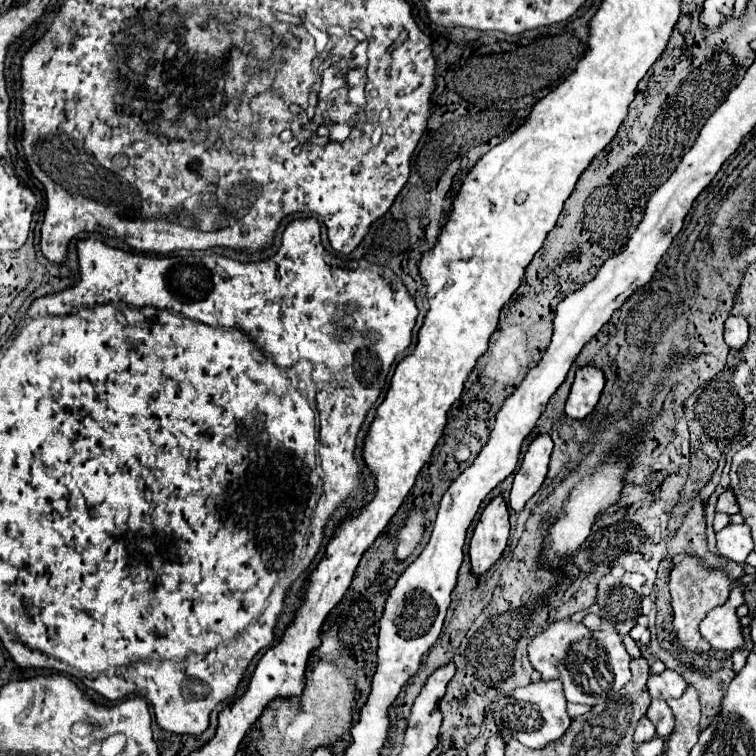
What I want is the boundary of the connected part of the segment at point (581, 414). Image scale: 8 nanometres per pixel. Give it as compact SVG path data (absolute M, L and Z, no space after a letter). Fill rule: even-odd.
M584 367L576 373L576 379L572 383L568 401L566 401L566 417L570 419L586 419L602 393L604 387L604 375L596 367Z

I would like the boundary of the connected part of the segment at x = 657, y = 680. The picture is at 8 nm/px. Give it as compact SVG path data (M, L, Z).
M666 669L664 673L660 675L650 675L648 679L648 691L650 691L650 697L654 699L678 699L684 691L686 691L688 683L676 673L676 671L670 671Z

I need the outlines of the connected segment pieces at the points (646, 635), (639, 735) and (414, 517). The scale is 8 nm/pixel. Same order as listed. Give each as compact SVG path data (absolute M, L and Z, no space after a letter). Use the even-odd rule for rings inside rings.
M636 625L636 627L630 631L630 637L632 637L636 643L640 643L640 645L648 645L648 641L650 641L650 631L648 631L648 627L644 627L644 625Z
M644 717L640 723L638 723L638 727L636 727L636 733L634 733L634 743L646 743L646 741L650 741L652 737L656 737L656 729L654 729L654 725Z
M416 507L412 509L412 513L406 519L406 525L398 533L398 539L400 539L400 545L396 549L398 559L406 559L414 551L414 547L422 539L422 531L424 531L424 509Z

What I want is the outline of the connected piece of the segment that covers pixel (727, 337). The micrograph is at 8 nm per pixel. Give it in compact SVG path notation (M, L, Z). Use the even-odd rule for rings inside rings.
M728 317L724 329L724 341L730 349L740 349L748 341L748 323L744 317Z

